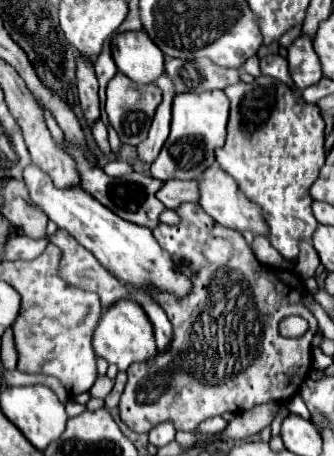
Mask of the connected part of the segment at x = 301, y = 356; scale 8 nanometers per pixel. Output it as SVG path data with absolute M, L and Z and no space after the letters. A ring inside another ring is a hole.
M182 204L176 212L180 214L182 222L176 226L158 224L158 228L154 230L154 238L166 252L170 252L176 264L176 270L184 272L192 280L194 288L190 296L180 298L180 300L172 294L152 290L152 298L164 308L164 312L168 314L168 320L174 326L174 340L168 352L164 354L158 352L154 360L148 360L144 364L132 364L128 368L128 382L120 398L118 410L120 410L120 420L134 432L150 432L156 424L160 424L160 420L174 420L176 430L194 430L206 418L212 418L224 412L238 414L238 412L254 408L256 404L270 402L270 400L288 402L294 394L298 394L298 388L306 380L308 370L312 366L310 350L312 350L312 338L318 330L318 324L312 312L302 302L302 296L304 296L302 280L298 284L292 272L286 270L284 274L284 270L280 268L272 268L272 266L268 268L260 264L254 258L252 250L248 248L244 236L236 230L230 230L218 224L212 216L208 216L202 210L200 204ZM210 236L224 238L232 244L232 256L224 266L210 262L202 252ZM290 314L296 314L308 320L310 328L304 334L304 338L290 340L290 338L280 336L278 324L282 318Z

